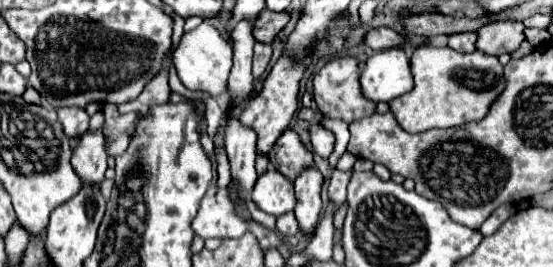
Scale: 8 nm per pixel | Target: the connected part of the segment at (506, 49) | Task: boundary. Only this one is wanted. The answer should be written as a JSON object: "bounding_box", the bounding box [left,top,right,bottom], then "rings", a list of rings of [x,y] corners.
{"bounding_box":[476,21,524,55],"rings":[[[498,21],[484,25],[476,31],[476,49],[488,55],[502,55],[502,53],[512,53],[520,47],[524,41],[524,25],[522,21]]]}

